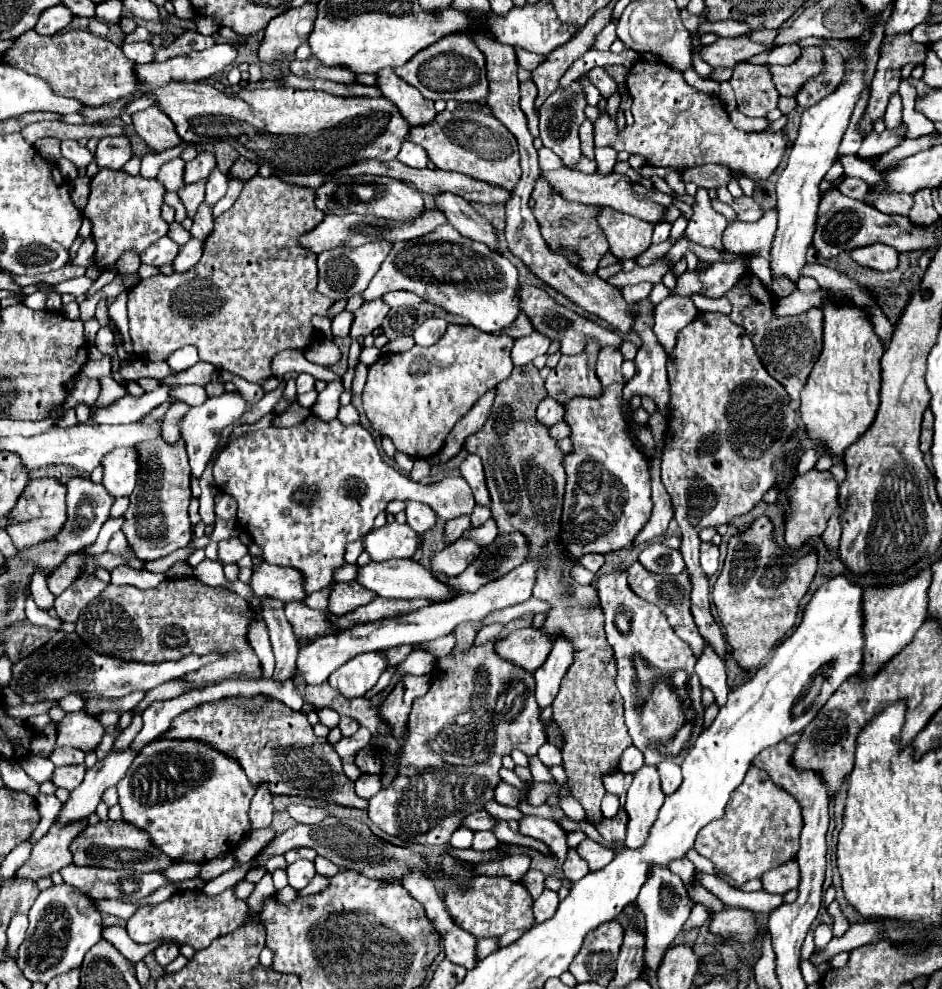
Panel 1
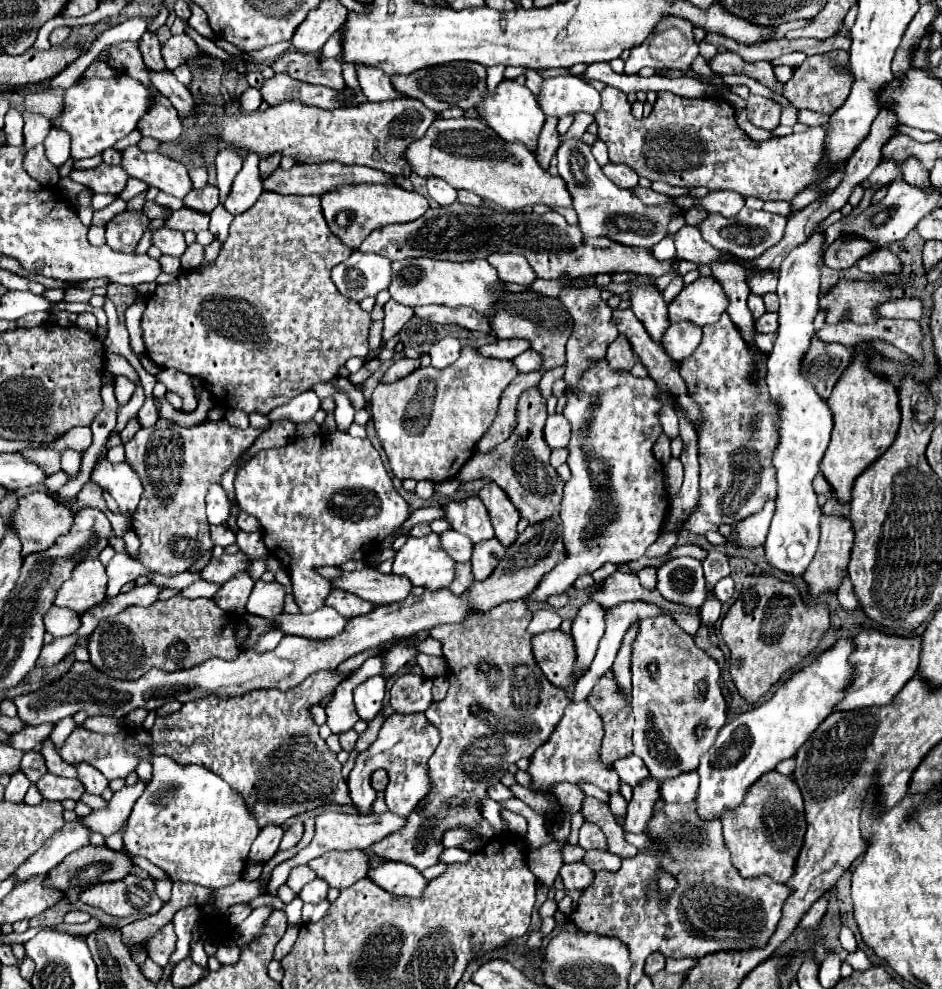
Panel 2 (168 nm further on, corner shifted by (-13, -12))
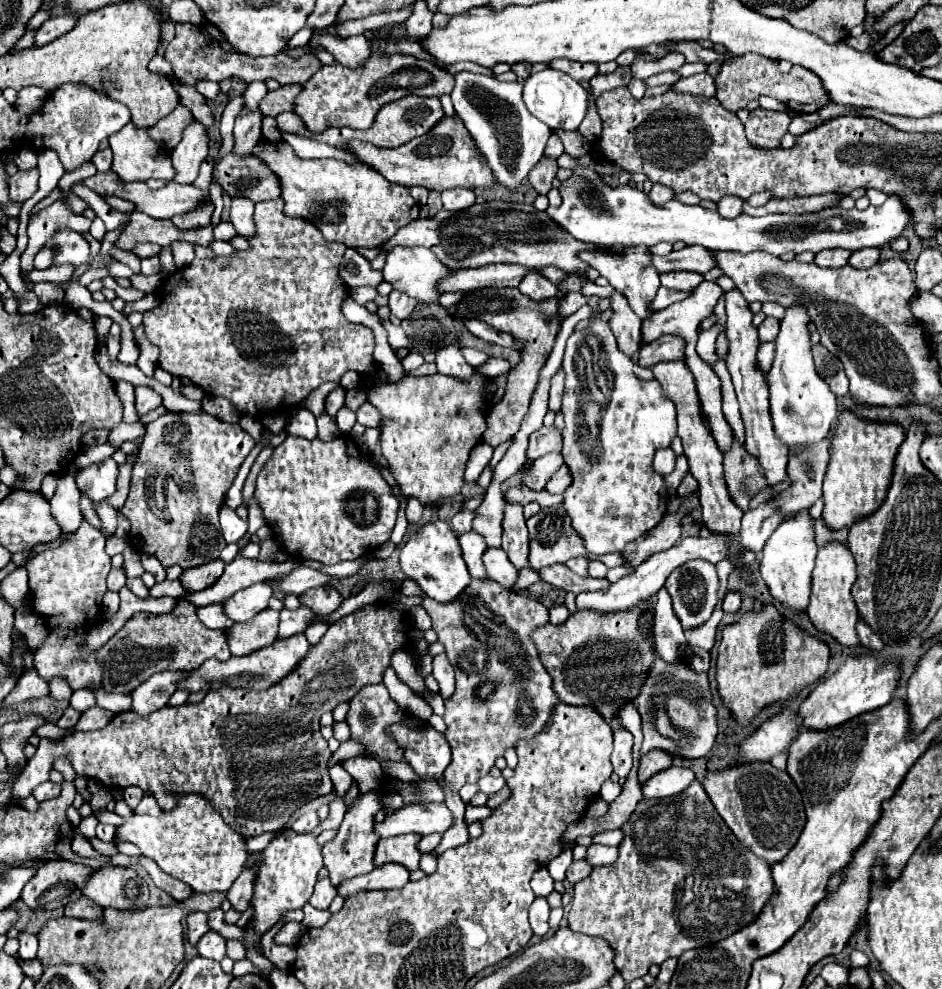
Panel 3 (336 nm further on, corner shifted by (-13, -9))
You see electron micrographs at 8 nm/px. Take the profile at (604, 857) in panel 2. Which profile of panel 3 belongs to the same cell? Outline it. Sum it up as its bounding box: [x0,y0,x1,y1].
[586,845,618,867]

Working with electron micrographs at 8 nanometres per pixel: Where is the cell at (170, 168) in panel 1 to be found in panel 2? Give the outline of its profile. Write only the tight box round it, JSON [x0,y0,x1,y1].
[122,146,192,198]

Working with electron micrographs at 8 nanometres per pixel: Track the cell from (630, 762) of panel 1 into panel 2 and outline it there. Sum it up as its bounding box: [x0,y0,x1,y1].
[614,756,650,786]

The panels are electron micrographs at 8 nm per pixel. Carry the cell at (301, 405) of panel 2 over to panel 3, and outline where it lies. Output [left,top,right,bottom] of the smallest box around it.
[286,409,316,439]

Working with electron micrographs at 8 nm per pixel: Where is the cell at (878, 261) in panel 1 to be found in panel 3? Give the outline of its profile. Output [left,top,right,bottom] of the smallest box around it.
[848,249,880,269]

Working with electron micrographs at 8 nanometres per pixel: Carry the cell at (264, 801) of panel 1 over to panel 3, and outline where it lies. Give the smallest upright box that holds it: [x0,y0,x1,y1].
[226,869,252,913]

